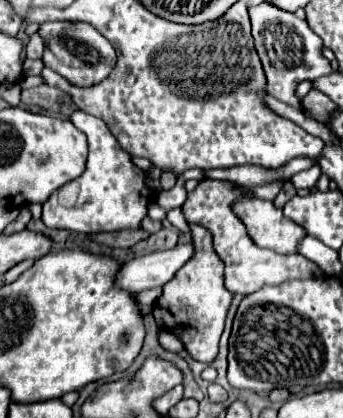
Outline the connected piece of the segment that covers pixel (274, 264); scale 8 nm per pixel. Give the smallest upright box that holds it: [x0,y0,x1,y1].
[181,178,323,294]

